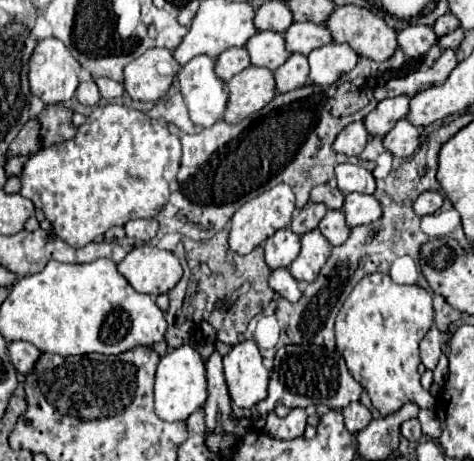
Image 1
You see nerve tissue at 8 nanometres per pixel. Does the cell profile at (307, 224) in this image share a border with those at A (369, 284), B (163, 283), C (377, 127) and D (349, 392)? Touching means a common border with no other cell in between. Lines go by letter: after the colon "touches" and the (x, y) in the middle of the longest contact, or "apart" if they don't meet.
A: apart
B: apart
C: apart
D: apart

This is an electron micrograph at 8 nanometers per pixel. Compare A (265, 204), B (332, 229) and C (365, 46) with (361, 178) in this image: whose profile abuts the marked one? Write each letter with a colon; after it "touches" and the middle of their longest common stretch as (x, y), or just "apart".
A: apart
B: apart
C: apart

